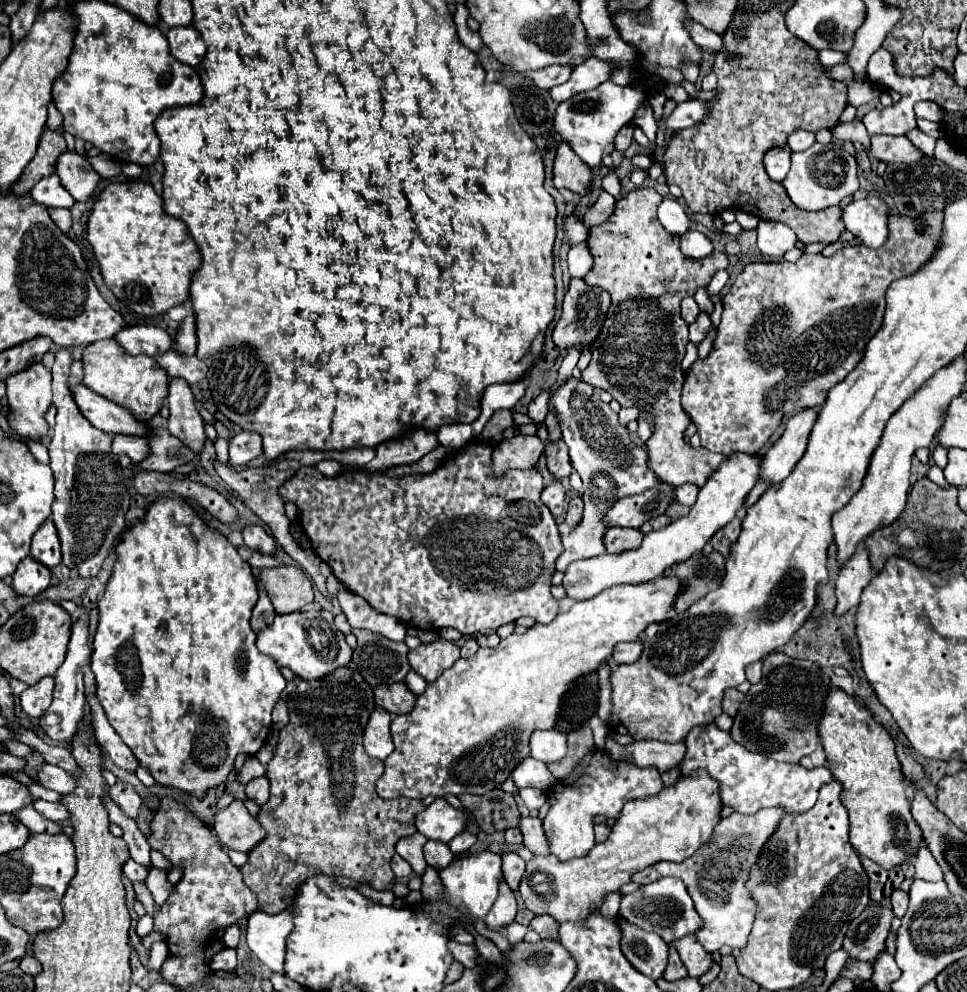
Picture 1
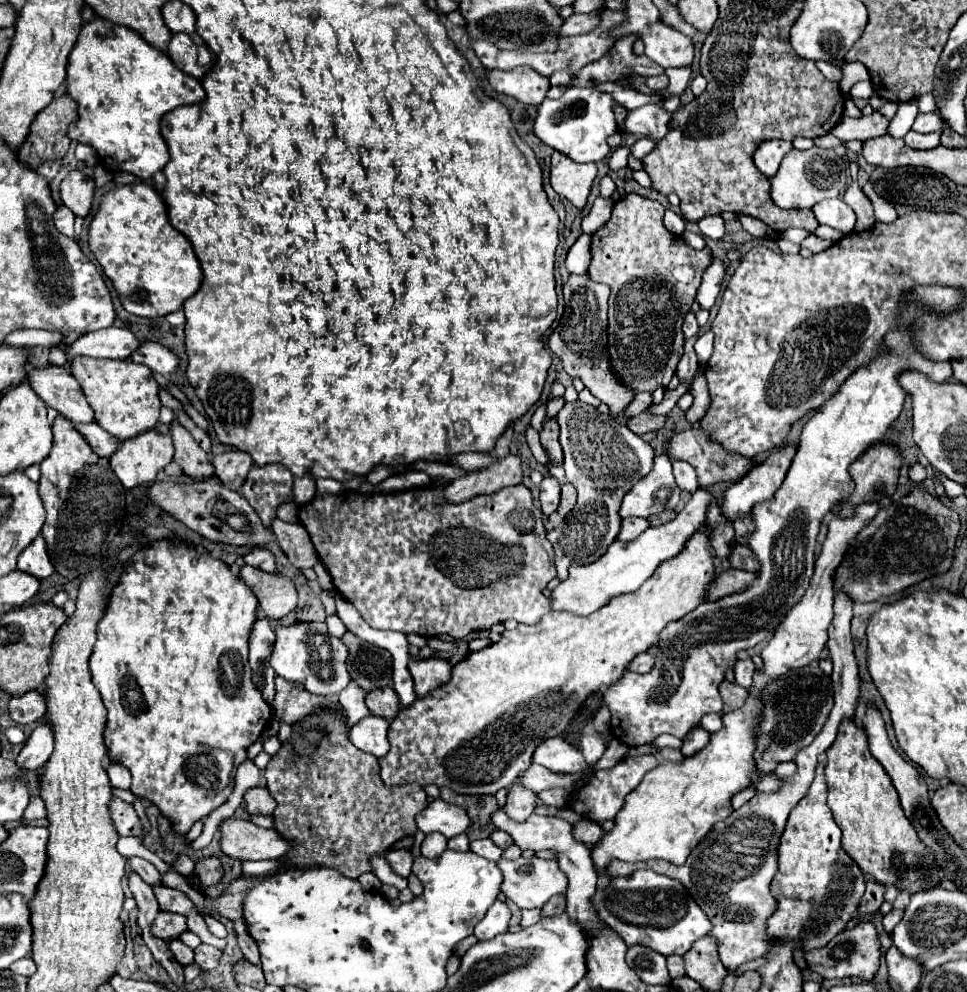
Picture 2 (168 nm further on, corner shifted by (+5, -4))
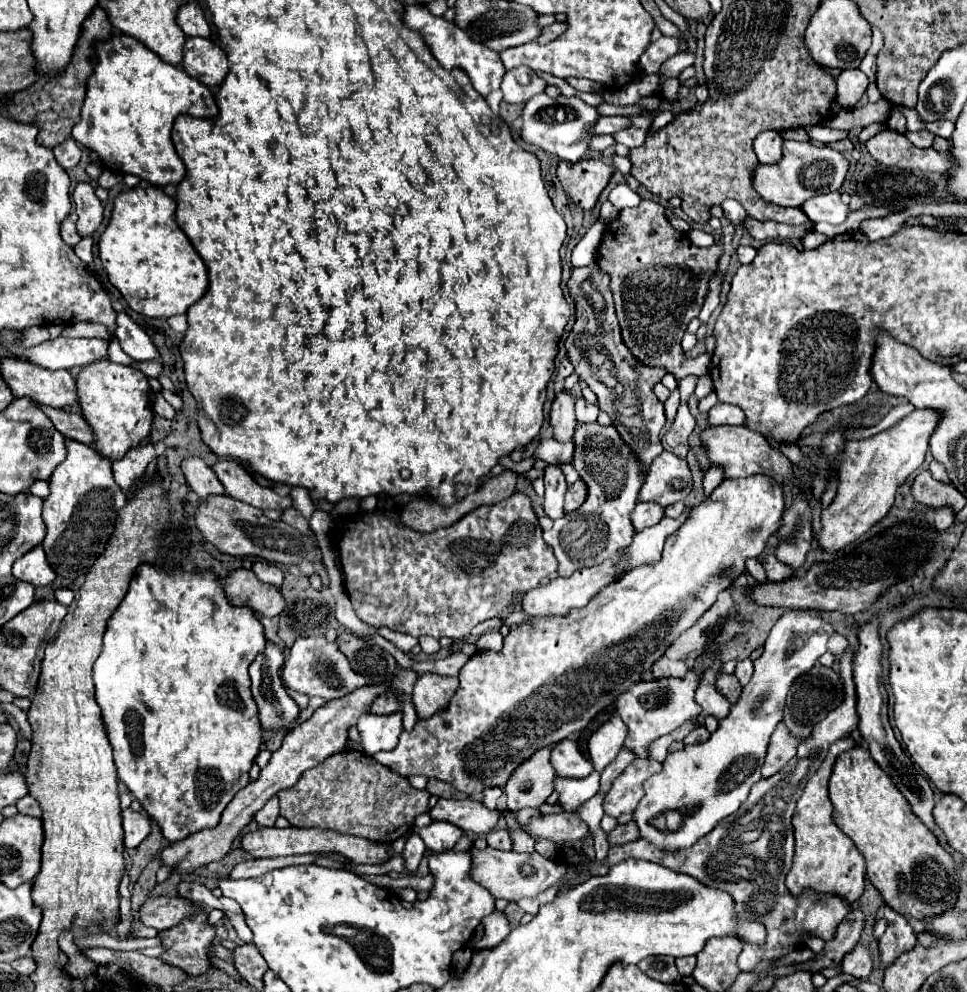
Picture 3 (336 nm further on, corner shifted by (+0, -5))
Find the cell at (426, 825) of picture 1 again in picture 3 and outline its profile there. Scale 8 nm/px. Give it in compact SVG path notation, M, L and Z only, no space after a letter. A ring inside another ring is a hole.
M438 799L438 803L430 809L430 817L434 821L446 821L460 827L466 833L486 835L496 825L500 813L488 811L484 803L476 799L452 801L452 799Z

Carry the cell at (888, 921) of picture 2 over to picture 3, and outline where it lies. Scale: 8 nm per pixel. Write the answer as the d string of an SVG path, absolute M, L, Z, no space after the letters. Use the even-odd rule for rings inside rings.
M896 915L892 925L886 927L884 935L880 937L880 959L884 967L888 967L900 953L912 949L916 945L916 933L906 921L904 915Z

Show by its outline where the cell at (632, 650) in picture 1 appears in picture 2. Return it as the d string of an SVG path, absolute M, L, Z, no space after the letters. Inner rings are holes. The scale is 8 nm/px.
M645 652L645 654L639 654L635 660L631 660L629 670L633 670L633 672L649 672L653 666L655 666L655 656Z

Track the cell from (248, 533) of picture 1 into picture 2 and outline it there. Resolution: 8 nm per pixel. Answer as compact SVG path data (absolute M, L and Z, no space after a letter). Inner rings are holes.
M255 548L245 556L245 562L263 572L275 572L275 556L265 548Z

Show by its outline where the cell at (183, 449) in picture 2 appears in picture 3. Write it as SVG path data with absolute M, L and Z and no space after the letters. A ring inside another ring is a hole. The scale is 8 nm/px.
M186 457L182 461L182 473L186 477L186 483L198 497L224 493L224 487L214 475L212 467L208 467L200 457Z

